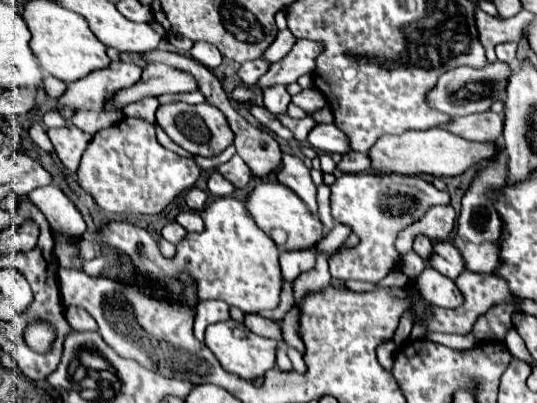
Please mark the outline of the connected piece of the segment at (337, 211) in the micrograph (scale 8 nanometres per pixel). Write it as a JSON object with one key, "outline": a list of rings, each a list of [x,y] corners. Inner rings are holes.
{"outline":[[[345,173],[337,177],[331,195],[331,215],[337,223],[351,227],[351,231],[359,237],[359,245],[341,247],[329,257],[331,277],[379,283],[391,271],[401,267],[403,255],[395,249],[397,235],[407,225],[421,219],[433,205],[449,203],[451,197],[447,191],[439,191],[419,177],[395,173]]]}

